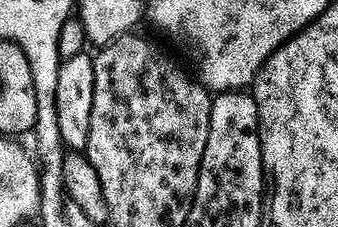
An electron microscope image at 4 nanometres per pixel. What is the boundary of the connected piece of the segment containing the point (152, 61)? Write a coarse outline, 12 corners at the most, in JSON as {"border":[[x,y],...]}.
{"border":[[138,34],[93,56],[103,198],[201,170],[214,97]]}

